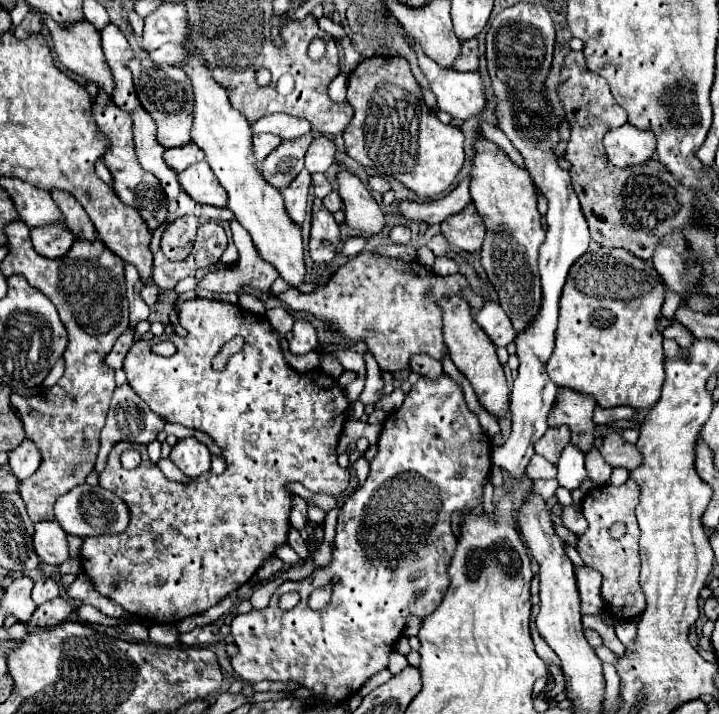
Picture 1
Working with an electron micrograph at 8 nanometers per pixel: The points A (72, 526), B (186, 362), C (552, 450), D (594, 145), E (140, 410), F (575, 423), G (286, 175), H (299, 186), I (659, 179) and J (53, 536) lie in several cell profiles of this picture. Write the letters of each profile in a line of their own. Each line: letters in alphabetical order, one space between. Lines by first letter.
A
B
C
D I
E
F
G
H
J

